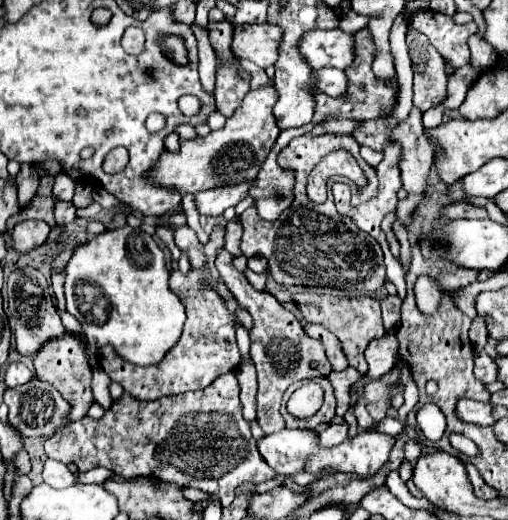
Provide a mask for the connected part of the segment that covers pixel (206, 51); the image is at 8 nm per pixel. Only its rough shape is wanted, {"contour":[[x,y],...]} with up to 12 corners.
{"contour":[[191,25],[198,46],[198,73],[213,95],[216,56],[207,29]]}

